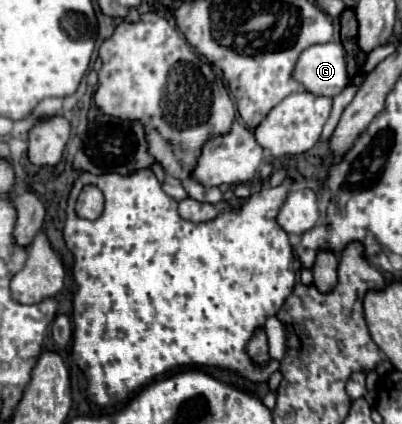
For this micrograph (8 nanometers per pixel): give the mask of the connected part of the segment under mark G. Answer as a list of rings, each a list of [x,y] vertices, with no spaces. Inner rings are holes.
[[[340,42],[316,44],[304,50],[294,68],[294,78],[316,96],[334,98],[348,84],[344,46]]]

